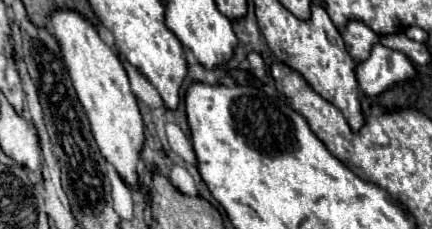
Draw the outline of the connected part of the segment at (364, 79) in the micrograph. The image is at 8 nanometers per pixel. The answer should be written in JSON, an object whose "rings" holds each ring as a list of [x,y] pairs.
{"rings":[[[376,44],[370,58],[356,66],[358,84],[366,96],[380,96],[392,86],[415,76],[415,65],[406,54],[382,44]]]}

